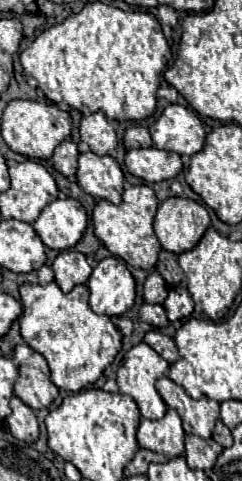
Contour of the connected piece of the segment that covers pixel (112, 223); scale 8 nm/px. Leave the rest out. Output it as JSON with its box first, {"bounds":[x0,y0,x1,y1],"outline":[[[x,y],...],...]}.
{"bounds":[93,185,161,271],"outline":[[[133,185],[125,189],[123,193],[123,203],[113,205],[105,199],[97,201],[93,209],[93,227],[95,235],[103,241],[103,245],[115,255],[121,257],[127,265],[151,271],[157,263],[157,255],[161,251],[161,243],[155,237],[153,231],[153,217],[157,211],[157,197],[149,185]]]}

